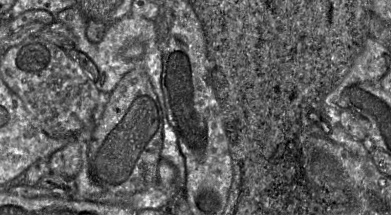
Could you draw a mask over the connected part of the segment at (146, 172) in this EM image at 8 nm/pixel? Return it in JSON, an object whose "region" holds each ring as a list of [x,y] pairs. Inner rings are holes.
{"region":[[[145,70],[127,73],[110,94],[89,143],[87,174],[105,191],[133,195],[158,184],[163,145],[163,120],[157,96]]]}

